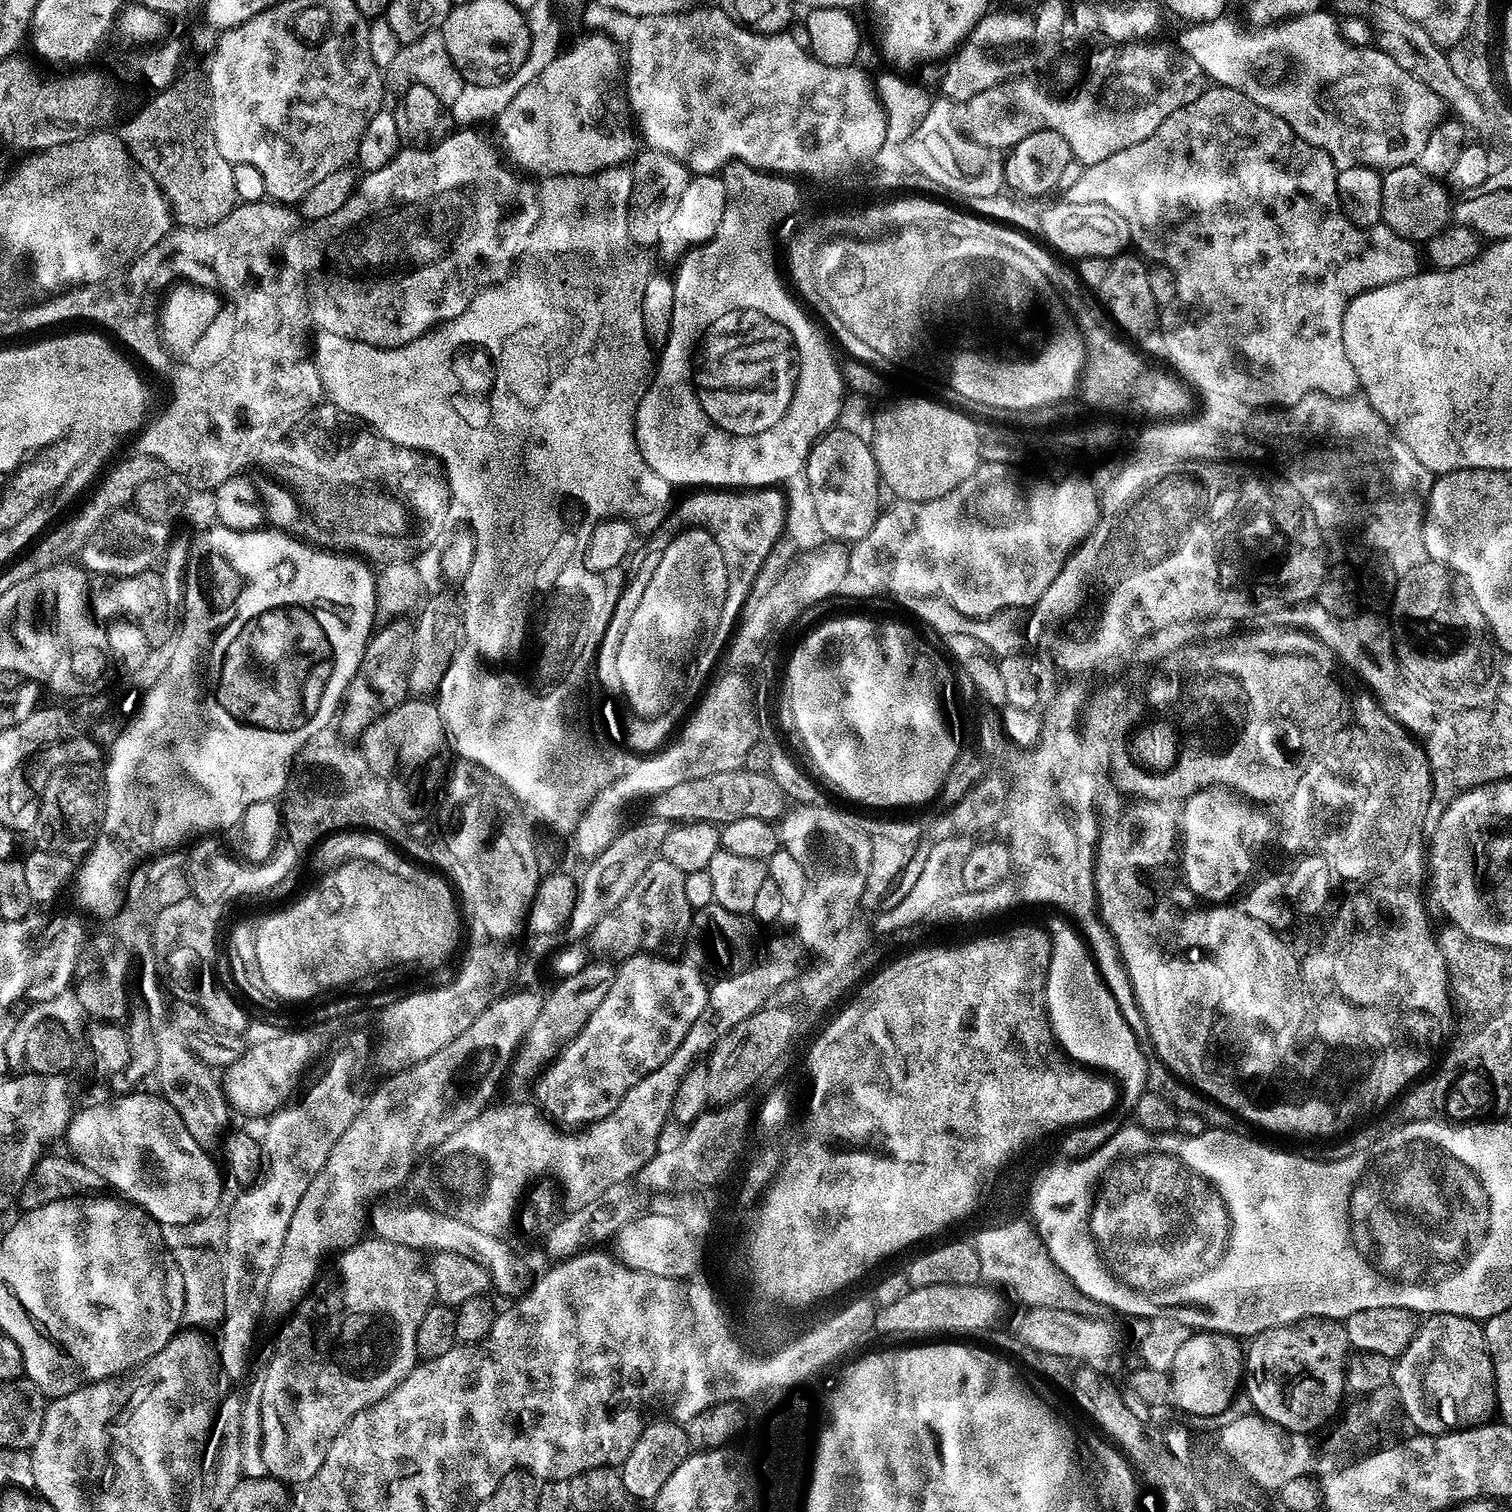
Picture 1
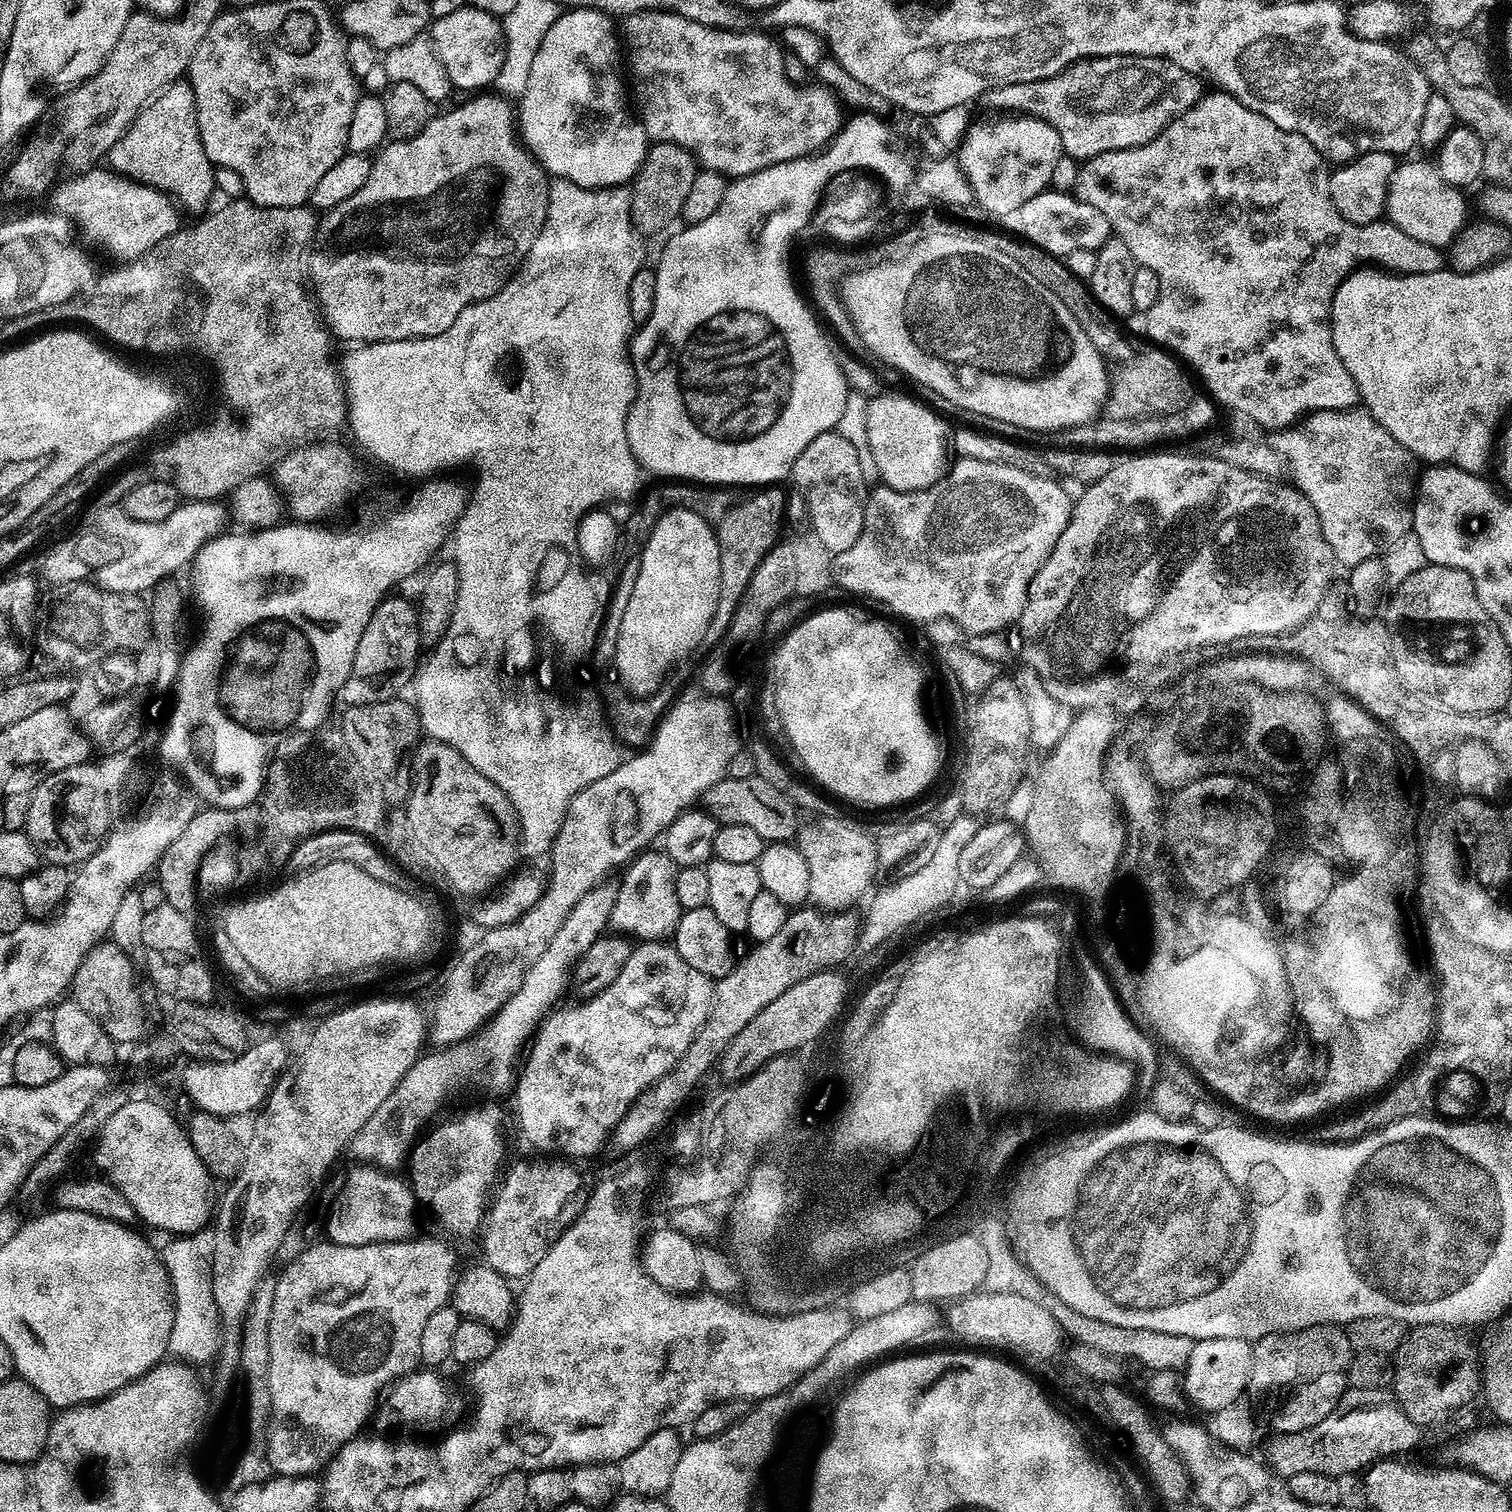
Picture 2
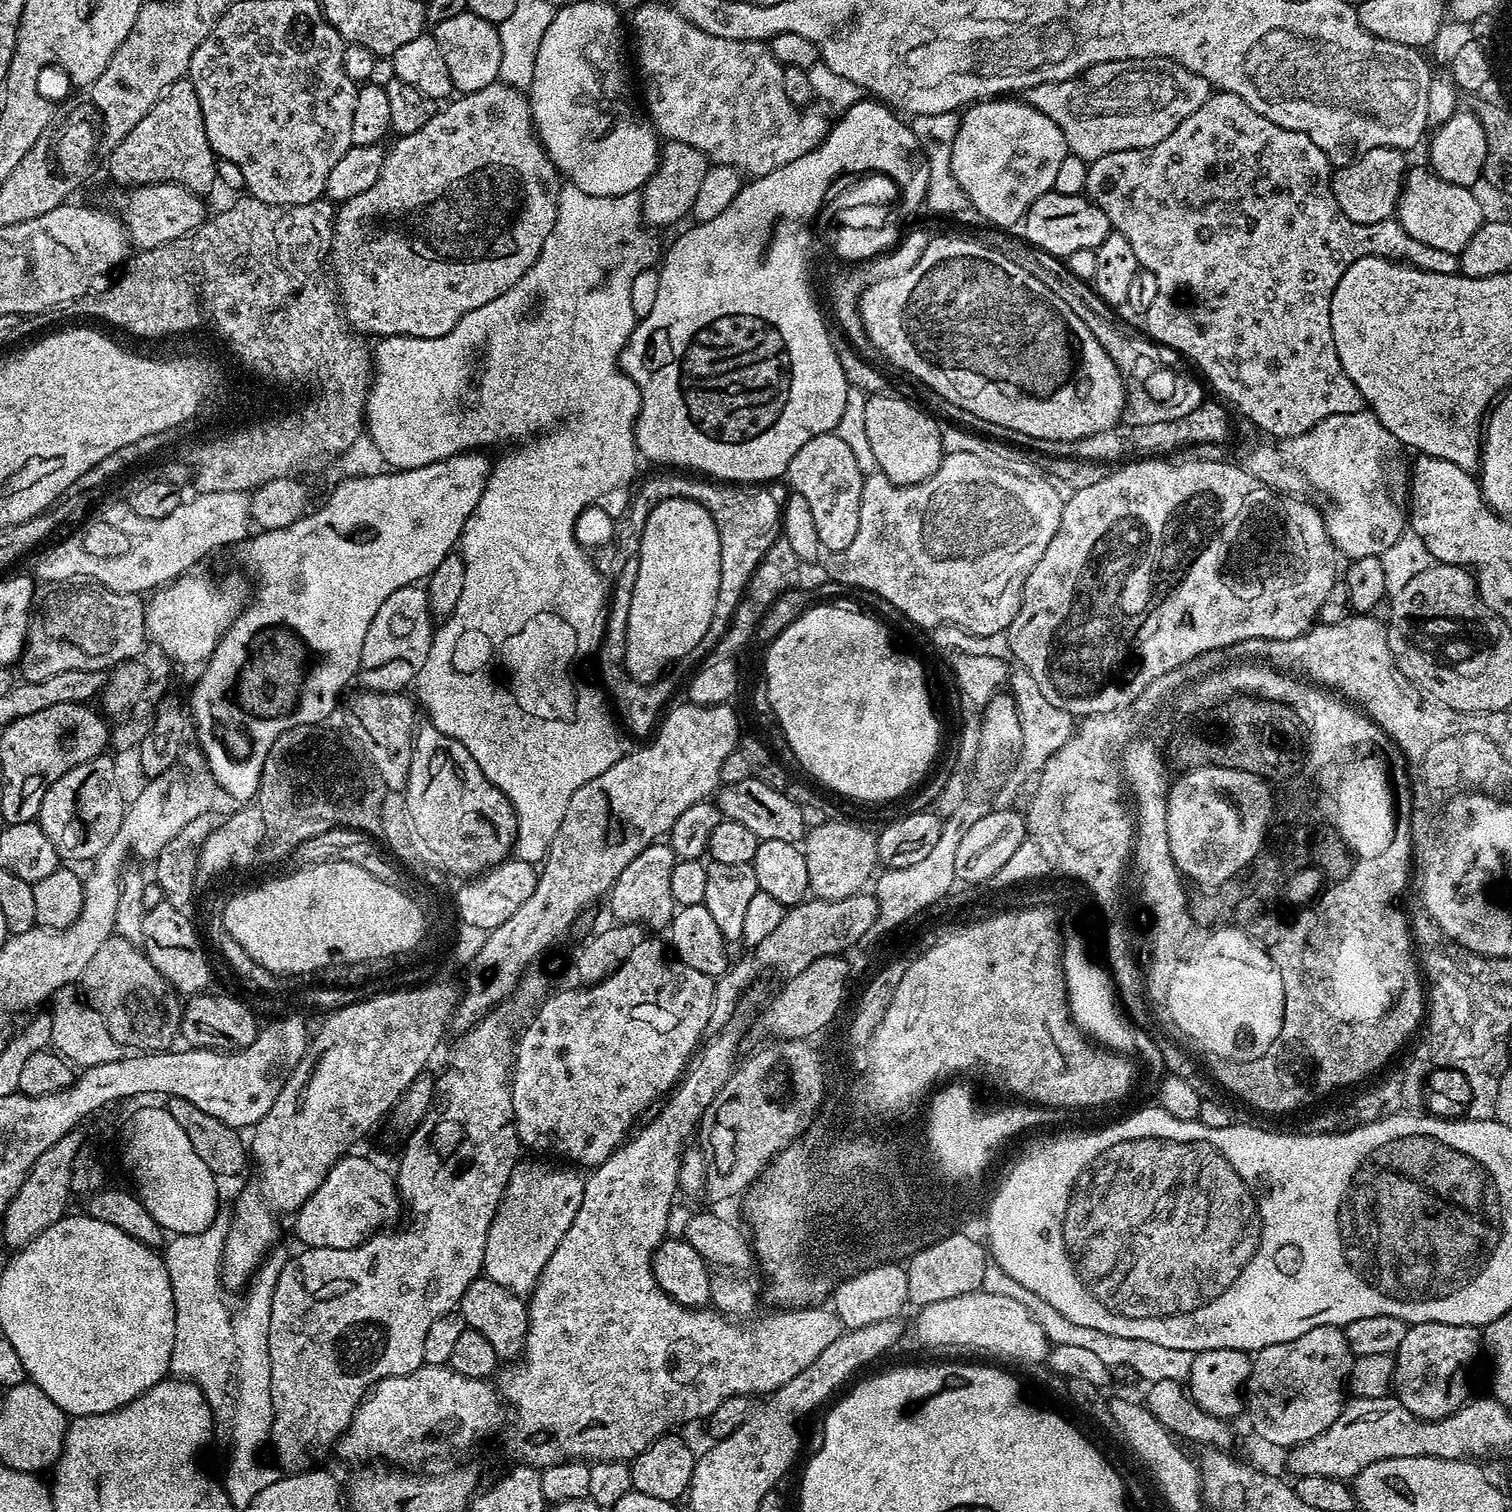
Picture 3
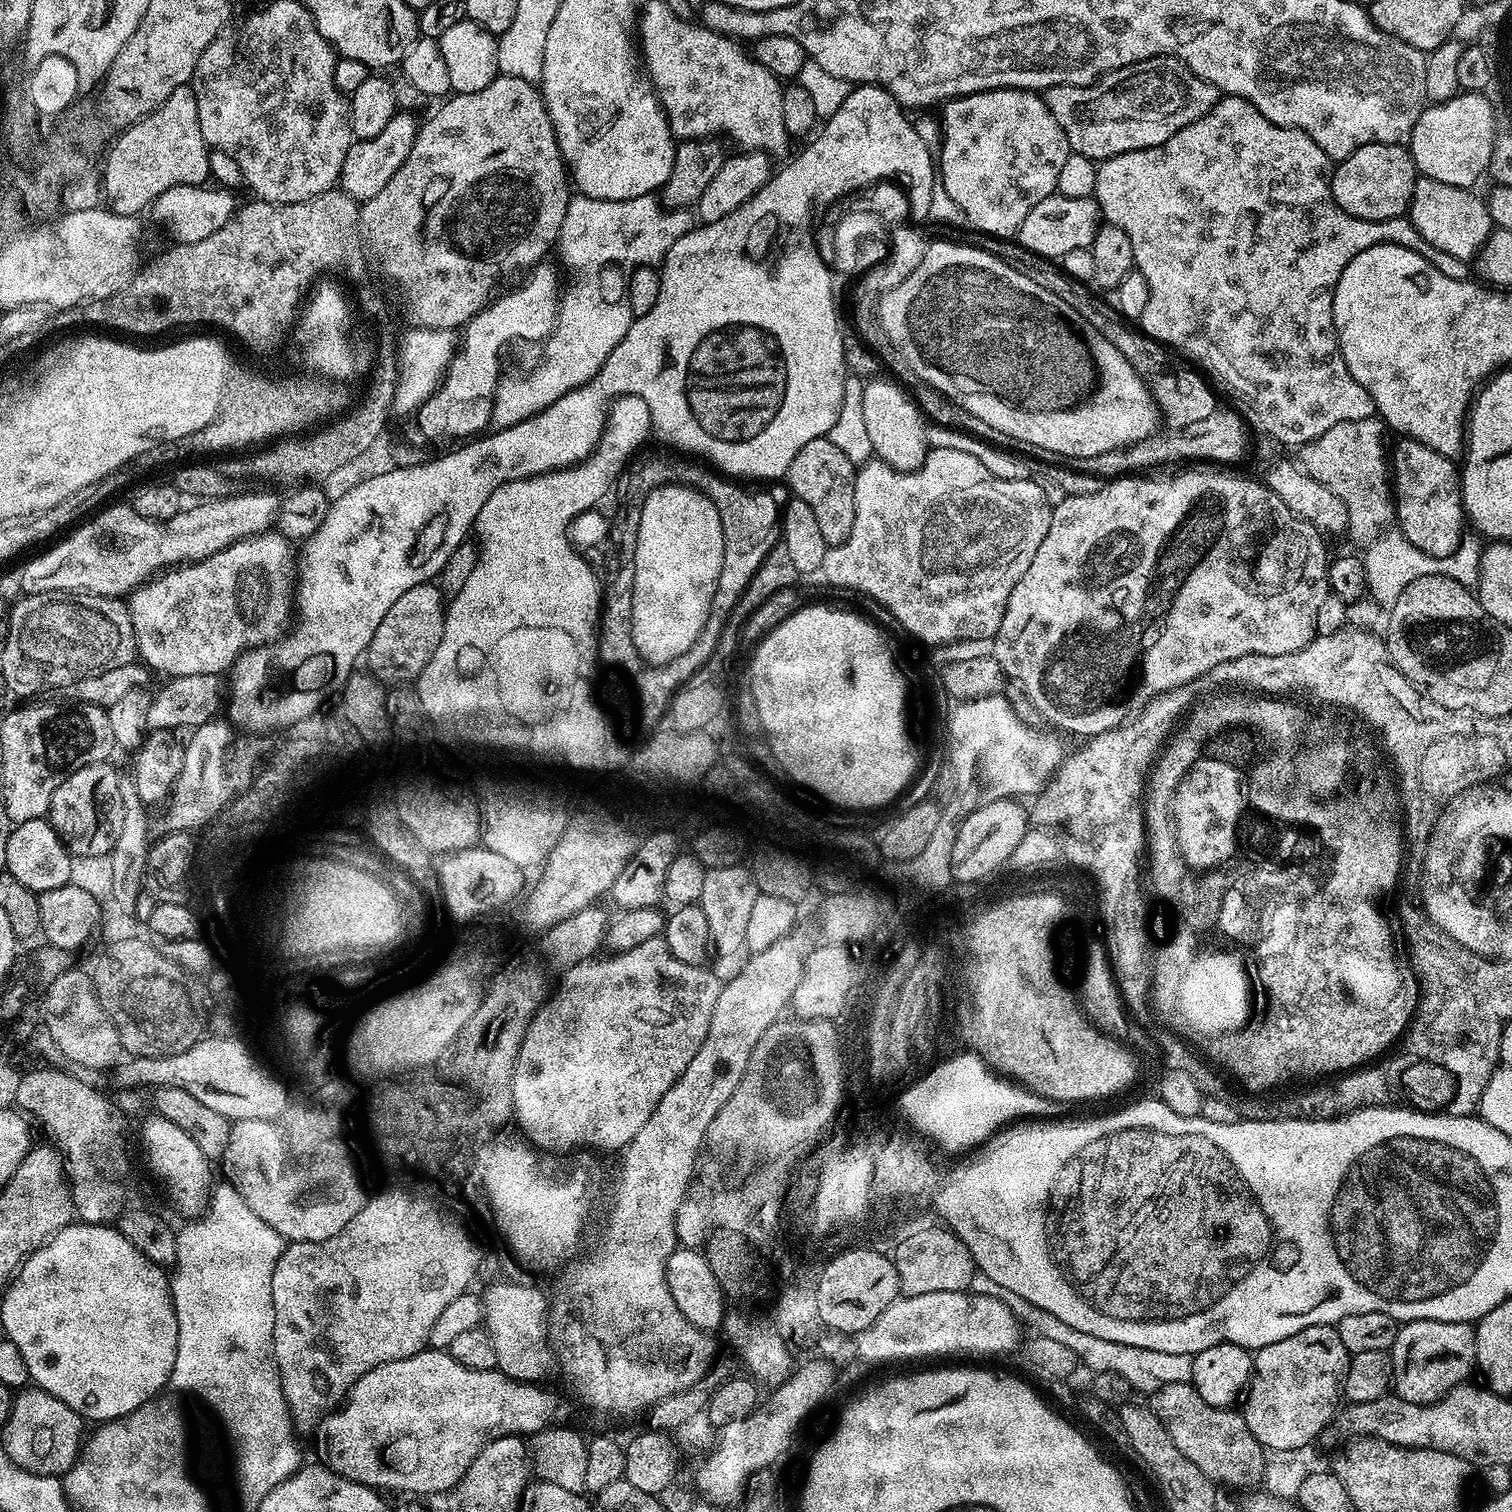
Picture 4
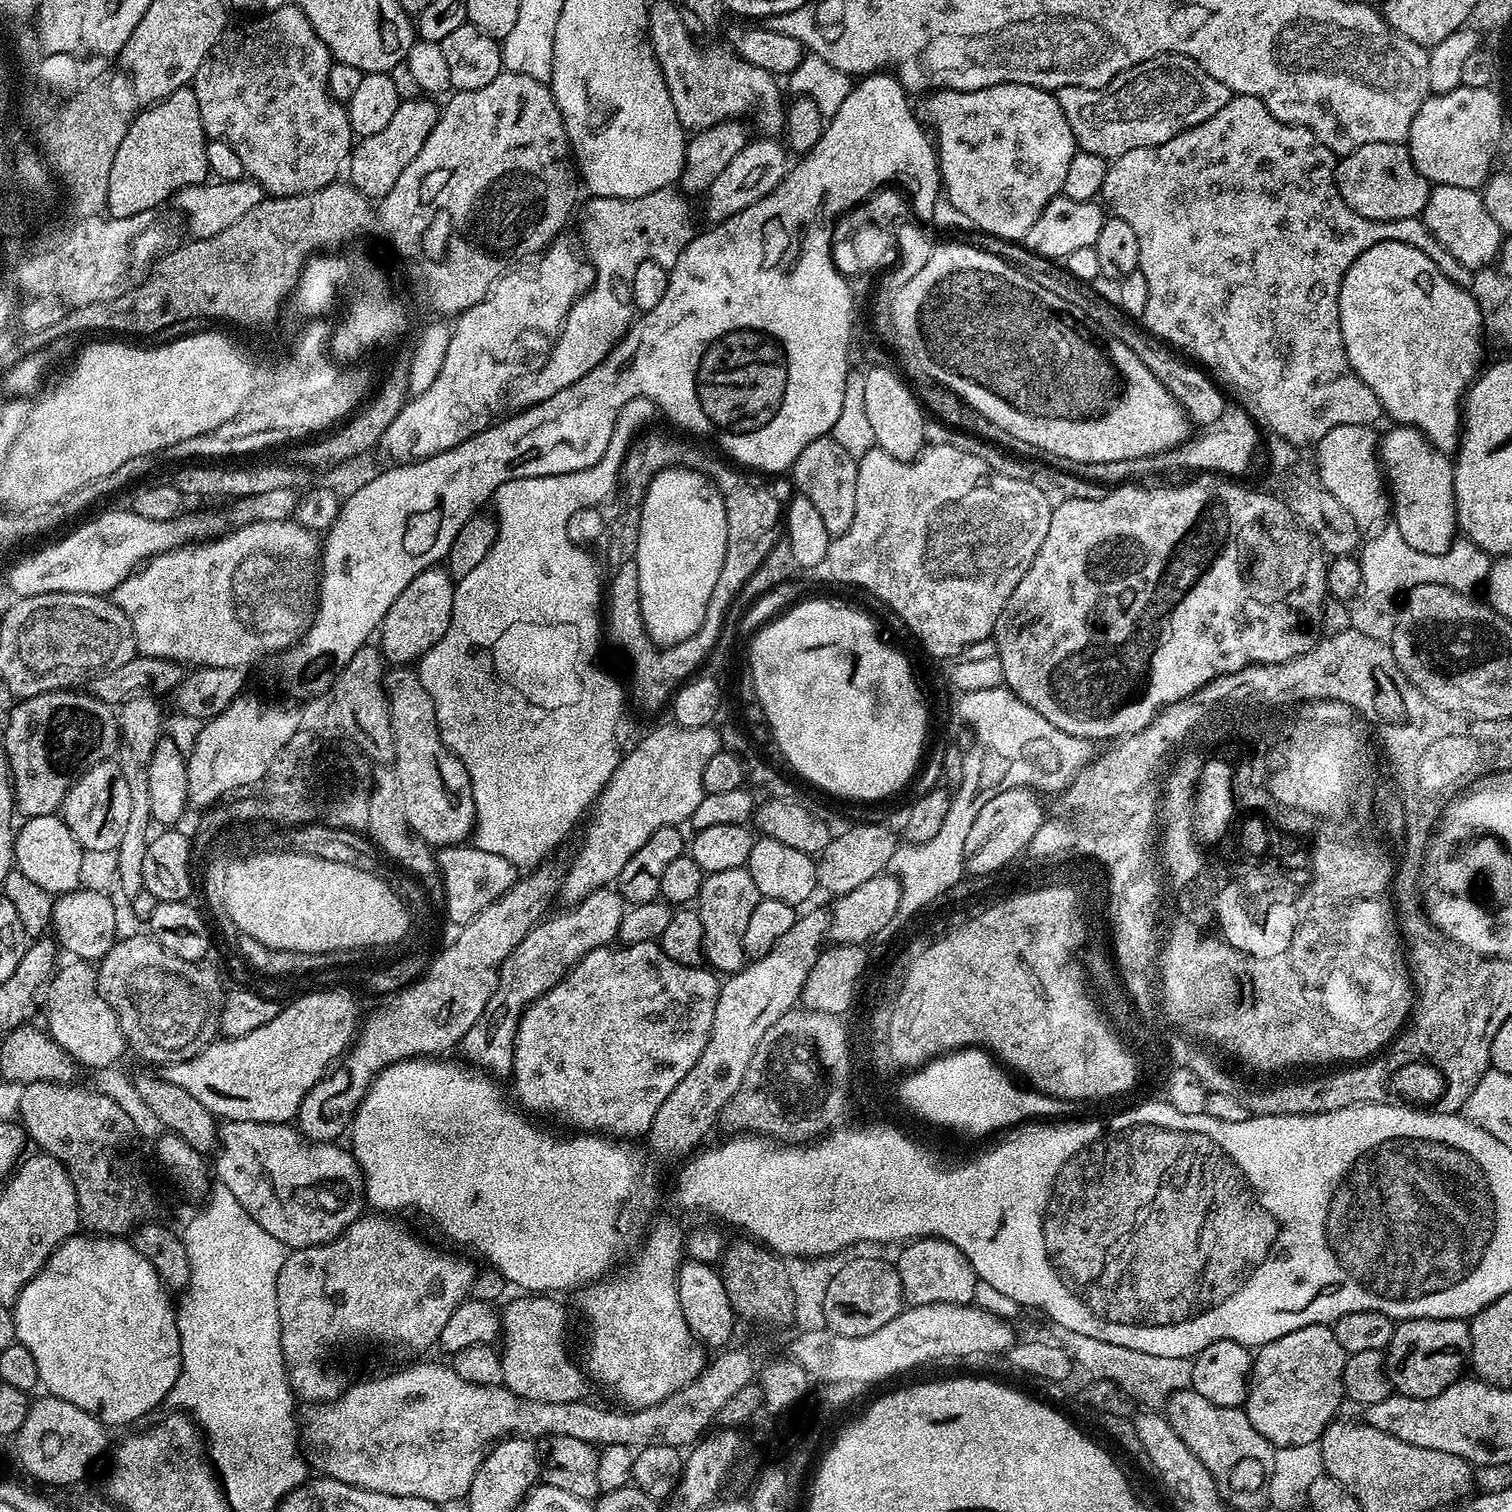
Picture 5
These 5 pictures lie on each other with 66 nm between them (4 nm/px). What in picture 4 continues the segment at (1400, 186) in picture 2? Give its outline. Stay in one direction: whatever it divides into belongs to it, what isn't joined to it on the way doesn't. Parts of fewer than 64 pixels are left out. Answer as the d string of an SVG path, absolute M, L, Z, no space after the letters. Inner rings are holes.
M1420 176L1414 186L1412 205L1408 207L1407 215L1430 246L1438 246L1438 250L1446 250L1446 254L1454 254L1454 258L1468 262L1479 252L1494 227L1487 203L1474 193L1472 188L1446 186L1446 182Z

